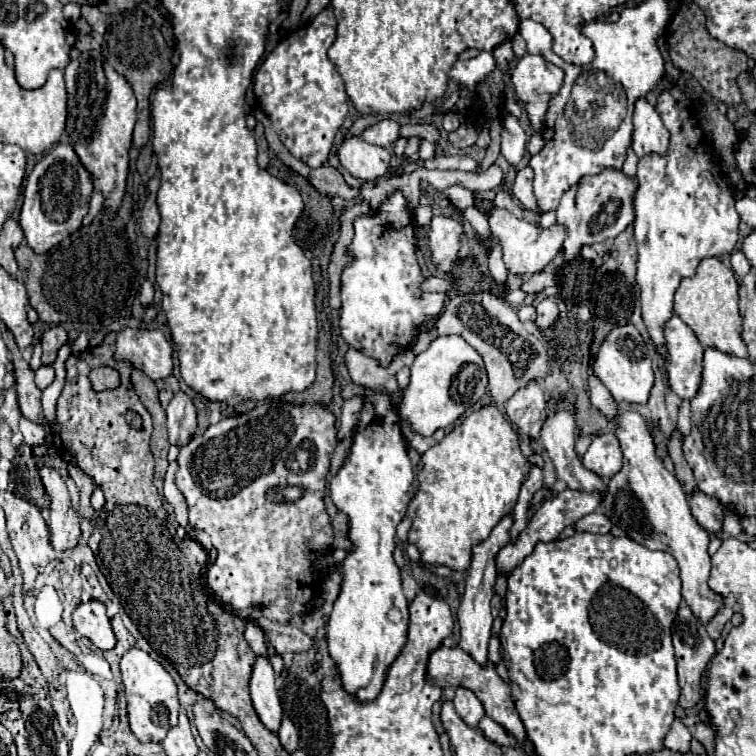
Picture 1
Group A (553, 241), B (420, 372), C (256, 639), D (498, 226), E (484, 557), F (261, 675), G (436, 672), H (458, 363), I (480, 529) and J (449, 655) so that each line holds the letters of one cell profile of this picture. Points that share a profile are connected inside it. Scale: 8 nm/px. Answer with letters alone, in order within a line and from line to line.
A D
B H
C
E
F
G J
I

